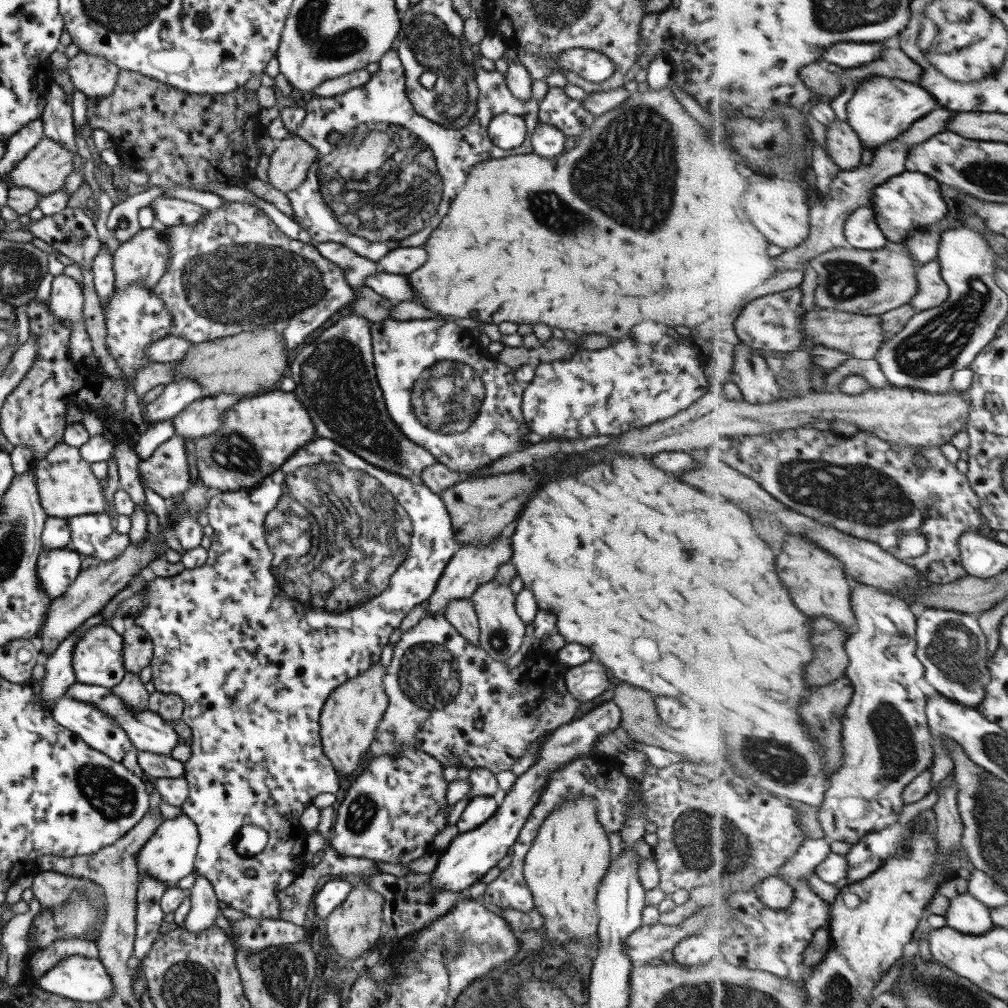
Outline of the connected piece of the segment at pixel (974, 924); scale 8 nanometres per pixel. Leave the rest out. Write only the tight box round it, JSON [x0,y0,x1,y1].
[945,890,995,935]

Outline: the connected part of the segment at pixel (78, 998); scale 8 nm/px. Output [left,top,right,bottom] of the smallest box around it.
[35,956,113,1003]

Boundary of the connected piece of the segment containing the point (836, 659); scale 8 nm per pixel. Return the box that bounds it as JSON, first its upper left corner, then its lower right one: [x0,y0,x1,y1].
[805,617,850,686]

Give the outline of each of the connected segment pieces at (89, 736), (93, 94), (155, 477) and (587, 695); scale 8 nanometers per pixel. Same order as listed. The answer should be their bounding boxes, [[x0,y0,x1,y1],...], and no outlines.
[[50,695,143,777],[67,51,118,100],[136,434,189,501],[563,660,609,703]]

